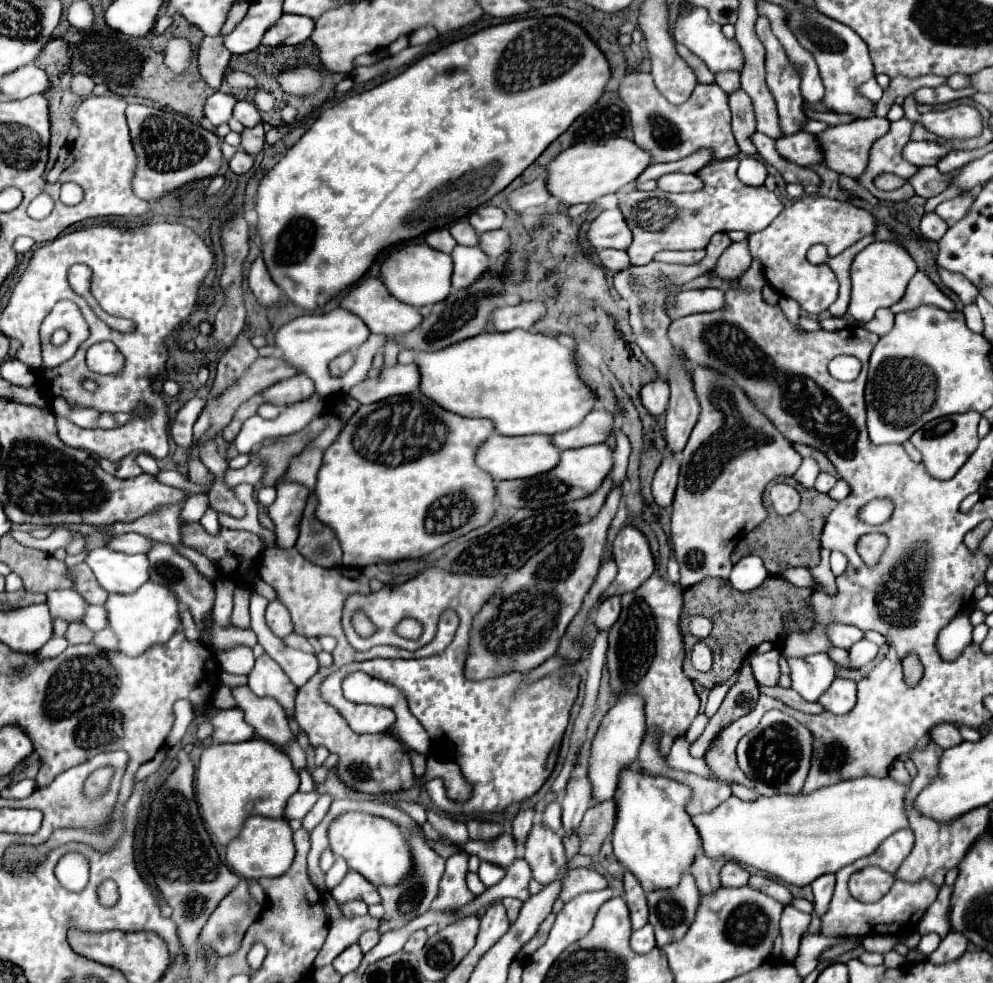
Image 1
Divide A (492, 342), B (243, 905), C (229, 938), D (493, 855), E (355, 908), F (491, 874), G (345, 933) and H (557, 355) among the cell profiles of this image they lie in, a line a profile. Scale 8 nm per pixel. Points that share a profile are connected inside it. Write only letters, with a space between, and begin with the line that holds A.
A H
B C
D
E
F
G

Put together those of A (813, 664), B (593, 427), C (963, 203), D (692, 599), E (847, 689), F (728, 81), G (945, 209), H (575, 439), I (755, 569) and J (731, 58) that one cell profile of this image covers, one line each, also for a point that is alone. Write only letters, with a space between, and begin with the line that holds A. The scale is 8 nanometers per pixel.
A
B H
C G
D
E
F
I
J

